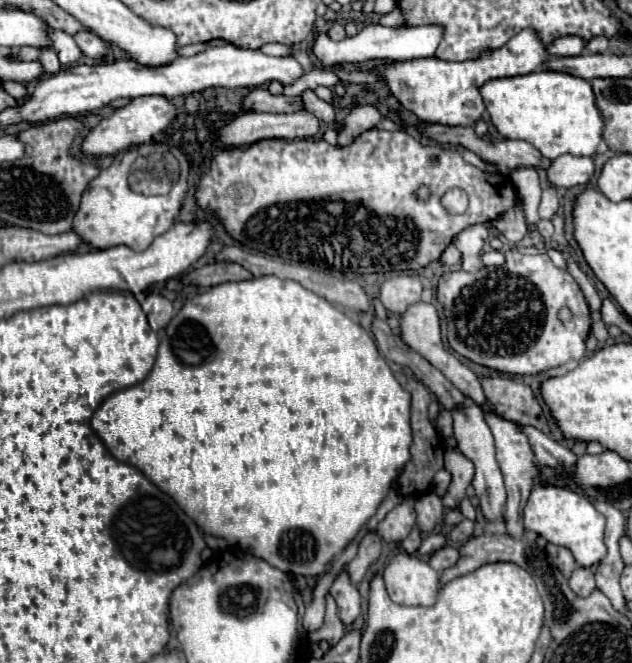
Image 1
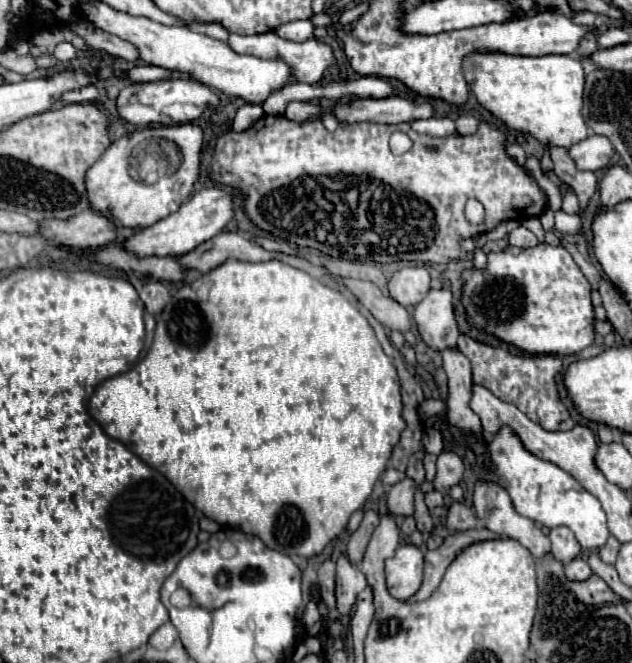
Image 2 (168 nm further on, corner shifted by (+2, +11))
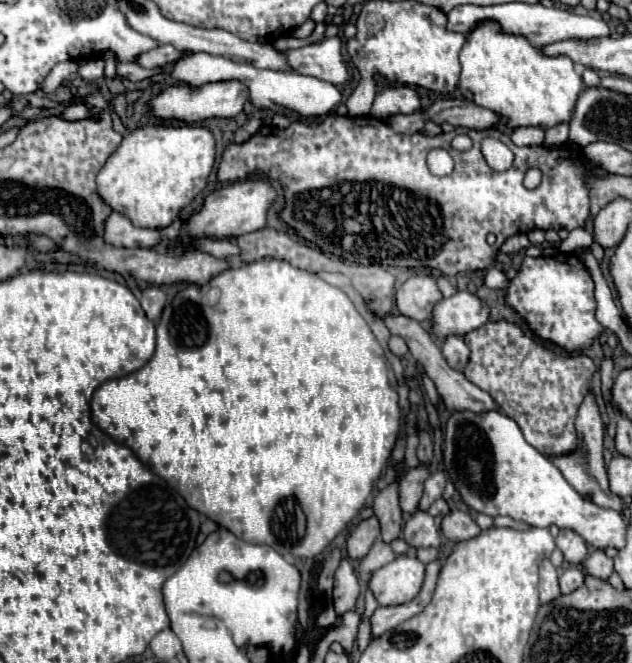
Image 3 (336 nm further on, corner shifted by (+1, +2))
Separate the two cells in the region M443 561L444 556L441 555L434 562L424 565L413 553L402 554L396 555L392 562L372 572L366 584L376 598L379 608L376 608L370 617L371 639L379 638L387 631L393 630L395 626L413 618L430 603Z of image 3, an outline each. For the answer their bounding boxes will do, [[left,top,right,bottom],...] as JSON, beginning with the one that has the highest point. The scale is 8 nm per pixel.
[[366,553,426,606],[370,555,444,639]]

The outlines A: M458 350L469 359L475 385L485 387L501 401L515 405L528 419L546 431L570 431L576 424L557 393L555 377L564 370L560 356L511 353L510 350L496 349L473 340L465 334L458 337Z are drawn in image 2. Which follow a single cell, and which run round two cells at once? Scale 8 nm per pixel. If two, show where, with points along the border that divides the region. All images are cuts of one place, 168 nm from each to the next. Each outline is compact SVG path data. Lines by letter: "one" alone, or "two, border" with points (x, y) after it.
A: one

